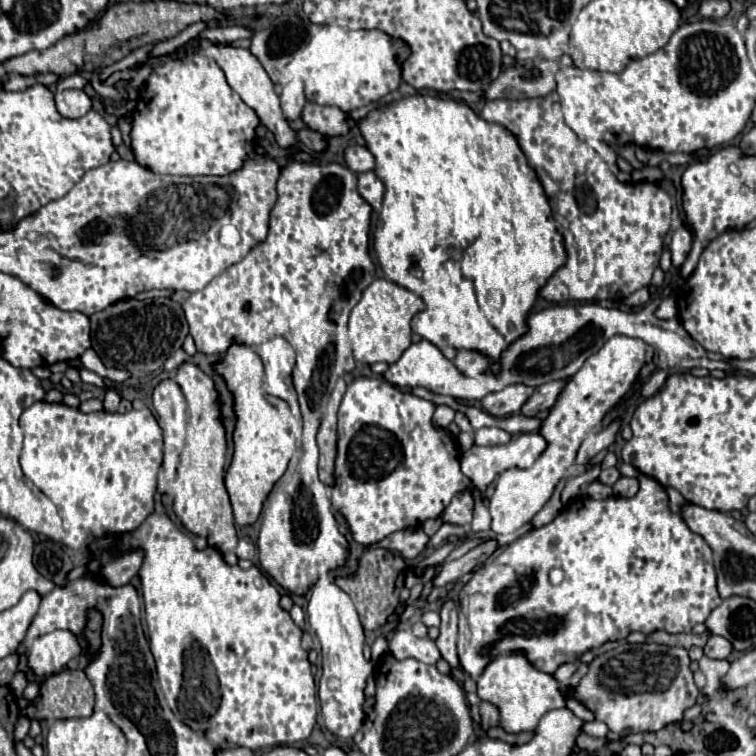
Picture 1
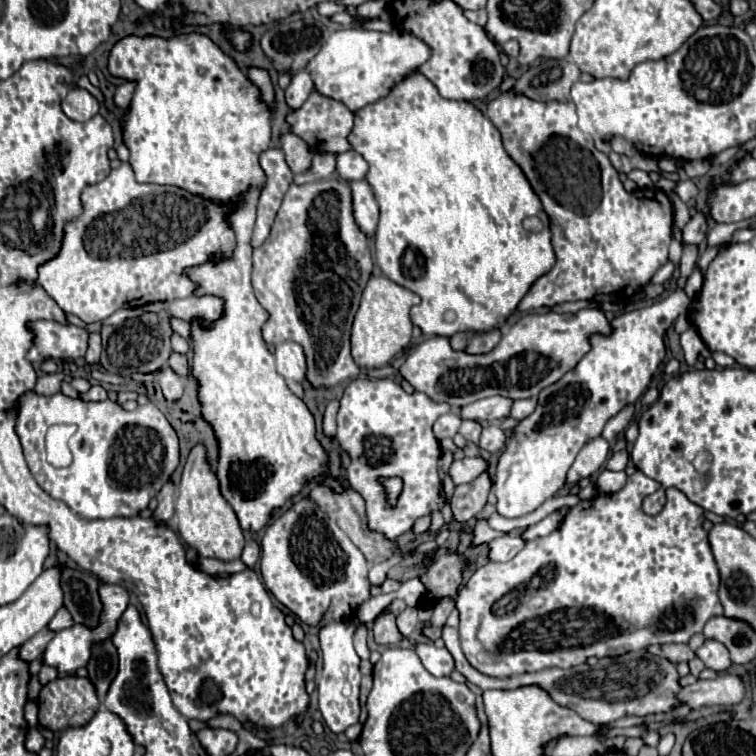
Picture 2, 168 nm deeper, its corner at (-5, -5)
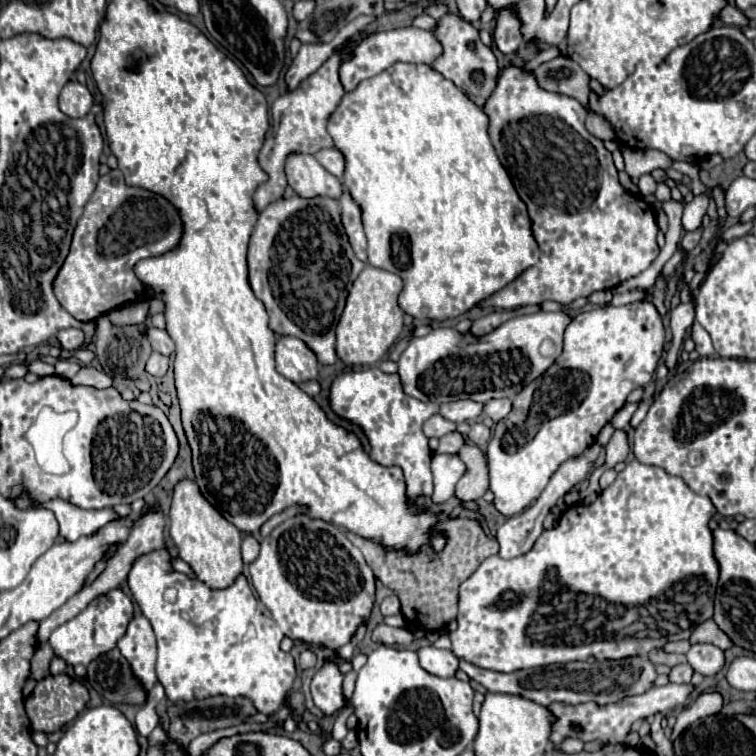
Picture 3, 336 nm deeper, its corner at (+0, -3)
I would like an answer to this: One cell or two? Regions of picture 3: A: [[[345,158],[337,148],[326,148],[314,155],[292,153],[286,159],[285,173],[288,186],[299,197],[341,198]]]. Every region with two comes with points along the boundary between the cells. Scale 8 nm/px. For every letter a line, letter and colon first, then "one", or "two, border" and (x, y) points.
A: two, border (315, 156), (314, 158), (324, 168), (340, 179)

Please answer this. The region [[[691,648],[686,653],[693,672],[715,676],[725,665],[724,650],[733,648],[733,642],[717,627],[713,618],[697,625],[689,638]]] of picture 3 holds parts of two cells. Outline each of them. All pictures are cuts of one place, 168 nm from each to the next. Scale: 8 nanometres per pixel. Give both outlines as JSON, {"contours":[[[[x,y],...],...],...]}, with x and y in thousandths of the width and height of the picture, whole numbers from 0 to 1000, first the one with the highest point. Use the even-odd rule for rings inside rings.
{"contours":[[[[943,817],[922,827],[914,836],[911,848],[914,852],[939,851],[955,860],[970,857],[970,849],[948,829]]],[[[939,851],[914,852],[907,864],[907,876],[911,876],[917,889],[930,894],[946,894],[959,880],[958,860]]]]}

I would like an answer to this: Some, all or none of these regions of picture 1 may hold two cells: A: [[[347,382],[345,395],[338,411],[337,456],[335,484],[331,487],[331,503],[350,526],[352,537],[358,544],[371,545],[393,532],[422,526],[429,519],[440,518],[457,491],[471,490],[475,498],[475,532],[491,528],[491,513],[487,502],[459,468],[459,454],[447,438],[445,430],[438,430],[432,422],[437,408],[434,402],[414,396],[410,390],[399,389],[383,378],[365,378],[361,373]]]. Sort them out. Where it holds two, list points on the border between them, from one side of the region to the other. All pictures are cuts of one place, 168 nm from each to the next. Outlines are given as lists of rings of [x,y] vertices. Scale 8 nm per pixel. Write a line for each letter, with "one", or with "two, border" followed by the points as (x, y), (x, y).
A: one

